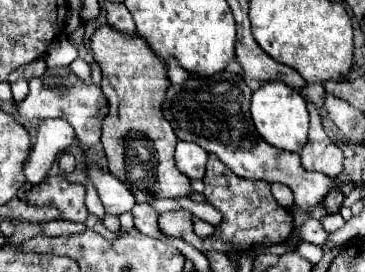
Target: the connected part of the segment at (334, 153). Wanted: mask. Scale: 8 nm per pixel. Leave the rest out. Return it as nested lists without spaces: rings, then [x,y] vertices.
[[[309,106],[309,112],[311,112],[311,128],[309,128],[309,140],[301,150],[301,164],[305,170],[323,172],[335,178],[343,170],[343,152],[335,142],[329,140],[329,136],[321,128],[321,118],[315,106]]]

